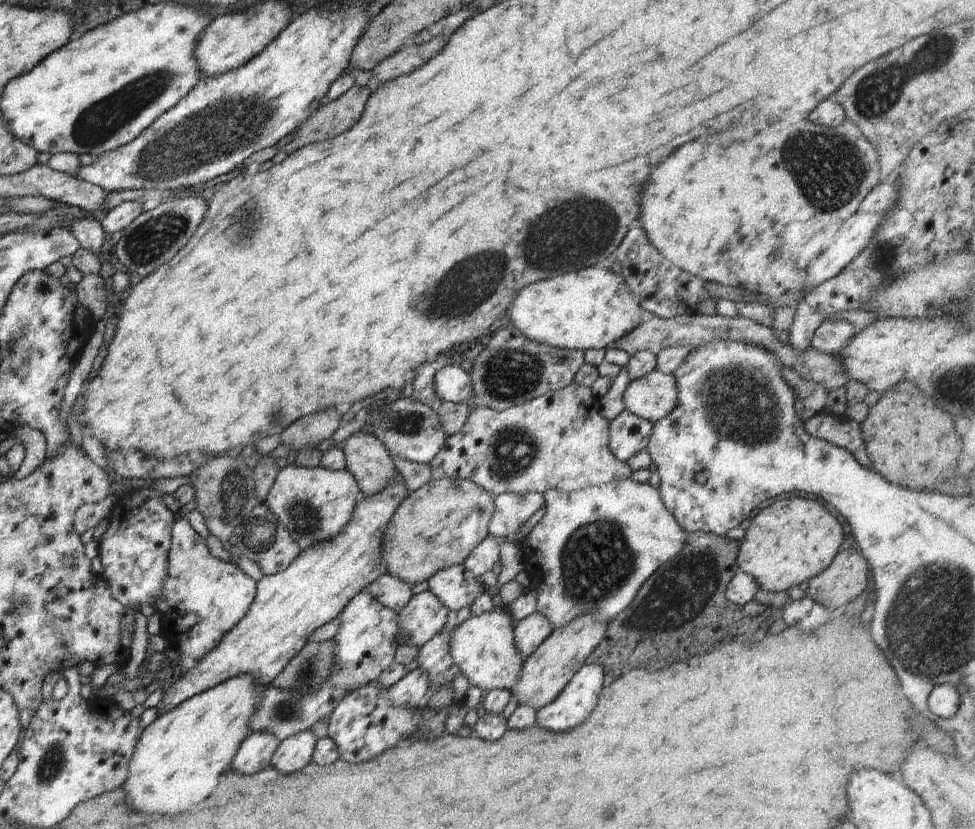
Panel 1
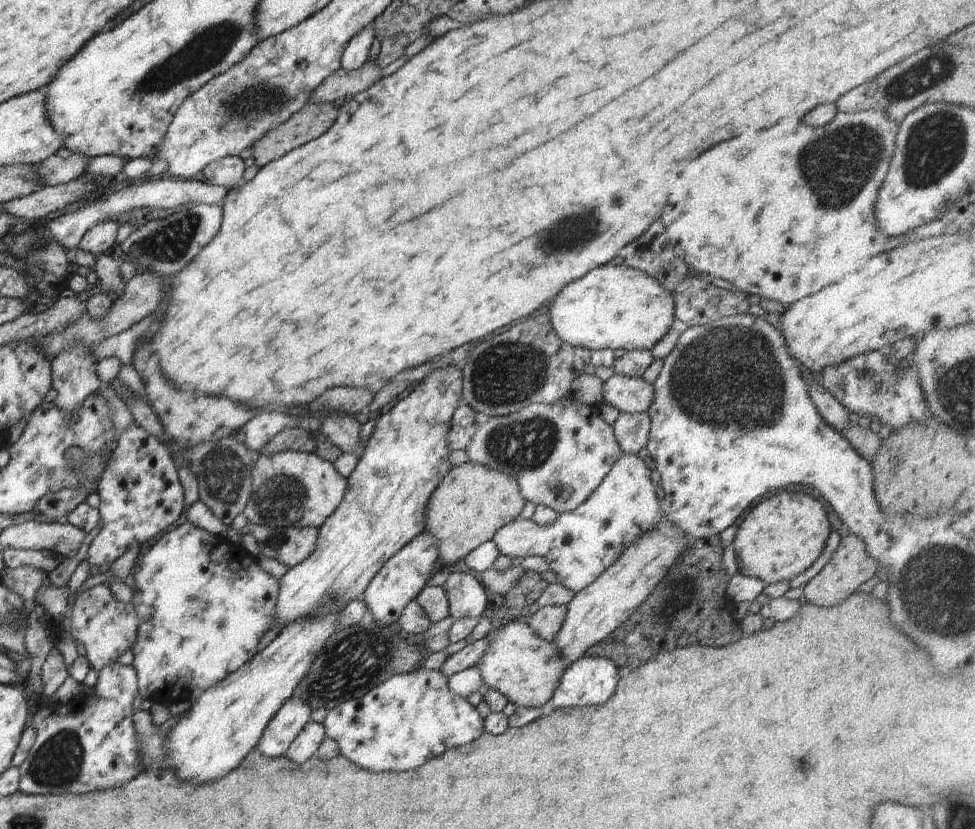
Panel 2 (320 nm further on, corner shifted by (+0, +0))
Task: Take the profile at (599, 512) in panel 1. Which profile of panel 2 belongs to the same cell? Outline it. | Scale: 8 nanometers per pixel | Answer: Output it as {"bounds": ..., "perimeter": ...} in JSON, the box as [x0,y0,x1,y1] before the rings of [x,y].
{"bounds":[493,455,663,594],"perimeter":[[[623,455],[613,464],[610,472],[598,488],[576,510],[559,513],[553,525],[539,527],[531,519],[520,516],[496,531],[493,541],[501,554],[516,558],[517,556],[544,556],[550,571],[556,575],[558,584],[573,590],[575,594],[595,581],[623,553],[629,542],[635,541],[641,534],[653,529],[663,518],[661,501],[656,497],[655,485],[650,479],[651,470],[644,465],[638,455]]]}

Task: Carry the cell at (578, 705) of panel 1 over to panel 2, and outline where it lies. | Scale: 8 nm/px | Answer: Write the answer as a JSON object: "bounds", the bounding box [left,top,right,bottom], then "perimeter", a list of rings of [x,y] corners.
{"bounds":[552,657,620,709],"perimeter":[[[582,657],[574,661],[562,675],[558,688],[554,691],[552,704],[556,709],[575,709],[585,706],[600,706],[615,693],[620,682],[619,667],[606,657]]]}

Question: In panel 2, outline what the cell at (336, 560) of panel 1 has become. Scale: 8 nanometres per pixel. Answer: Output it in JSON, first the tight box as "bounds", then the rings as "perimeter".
{"bounds":[277,364,463,626],"perimeter":[[[462,364],[436,368],[389,412],[376,419],[376,426],[353,473],[347,478],[347,489],[340,506],[319,528],[316,550],[304,562],[291,567],[279,580],[277,618],[280,626],[302,615],[317,613],[324,605],[340,605],[362,598],[375,574],[403,546],[412,542],[426,526],[427,509],[432,493],[452,468],[449,432],[454,413],[463,394]]]}

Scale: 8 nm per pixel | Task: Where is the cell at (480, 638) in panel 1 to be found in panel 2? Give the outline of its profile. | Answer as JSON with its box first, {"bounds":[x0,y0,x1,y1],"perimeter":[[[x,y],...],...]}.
{"bounds":[477,620,568,708],"perimeter":[[[515,620],[501,625],[477,667],[480,669],[482,680],[490,689],[501,692],[510,702],[522,708],[544,706],[554,696],[554,691],[568,668],[565,658],[558,652],[554,642],[540,638],[526,620]]]}

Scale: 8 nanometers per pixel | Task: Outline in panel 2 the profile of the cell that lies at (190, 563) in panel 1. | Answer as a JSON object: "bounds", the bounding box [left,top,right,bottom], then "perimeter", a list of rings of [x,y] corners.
{"bounds":[131,522,281,705],"perimeter":[[[187,522],[174,528],[174,530],[170,530],[170,532],[166,532],[139,560],[136,560],[132,568],[134,586],[132,589],[131,603],[137,610],[140,624],[138,627],[137,641],[132,648],[134,659],[131,665],[137,672],[137,694],[140,694],[140,698],[143,698],[143,700],[168,705],[173,701],[175,696],[200,696],[205,690],[220,684],[222,680],[235,670],[238,670],[243,664],[250,662],[250,659],[254,658],[254,655],[259,652],[258,644],[260,644],[262,636],[276,624],[277,600],[281,586],[280,579],[268,574],[258,564],[255,557],[240,544],[231,543],[223,536],[210,534],[206,530]]]}

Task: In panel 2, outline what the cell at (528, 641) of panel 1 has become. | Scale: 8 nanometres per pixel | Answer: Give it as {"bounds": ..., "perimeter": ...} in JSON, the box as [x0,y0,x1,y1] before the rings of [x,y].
{"bounds":[526,605,567,643],"perimeter":[[[567,605],[543,606],[527,617],[526,622],[540,638],[552,643],[562,628],[566,613]]]}

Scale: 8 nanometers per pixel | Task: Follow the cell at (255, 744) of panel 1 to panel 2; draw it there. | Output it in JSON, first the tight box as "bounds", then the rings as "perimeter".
{"bounds":[256,695,312,758],"perimeter":[[[292,695],[264,729],[256,749],[270,758],[285,756],[297,734],[311,721],[312,711],[303,698]]]}

